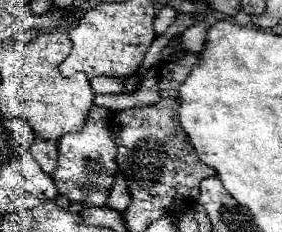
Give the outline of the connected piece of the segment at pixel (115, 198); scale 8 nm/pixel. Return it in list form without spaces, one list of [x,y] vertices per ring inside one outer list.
[[[121,173],[115,177],[106,205],[116,211],[126,211],[126,205],[130,205],[130,191],[128,191],[126,178]]]

